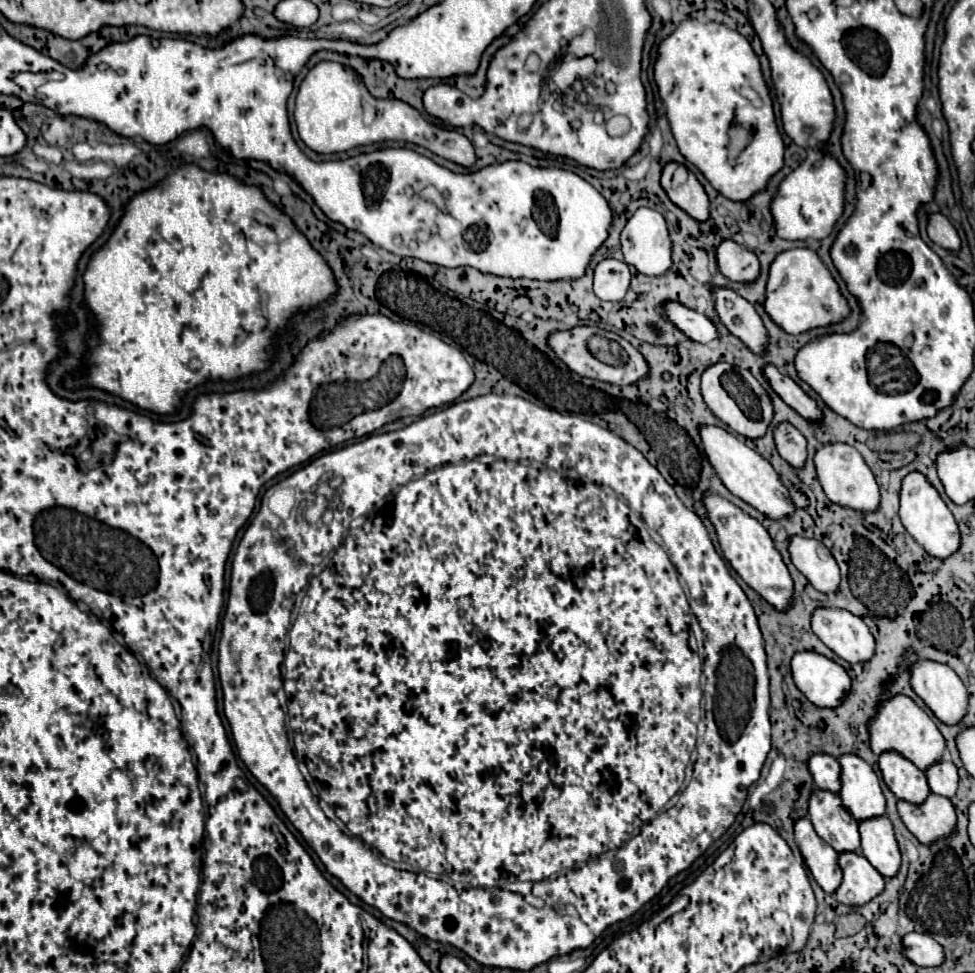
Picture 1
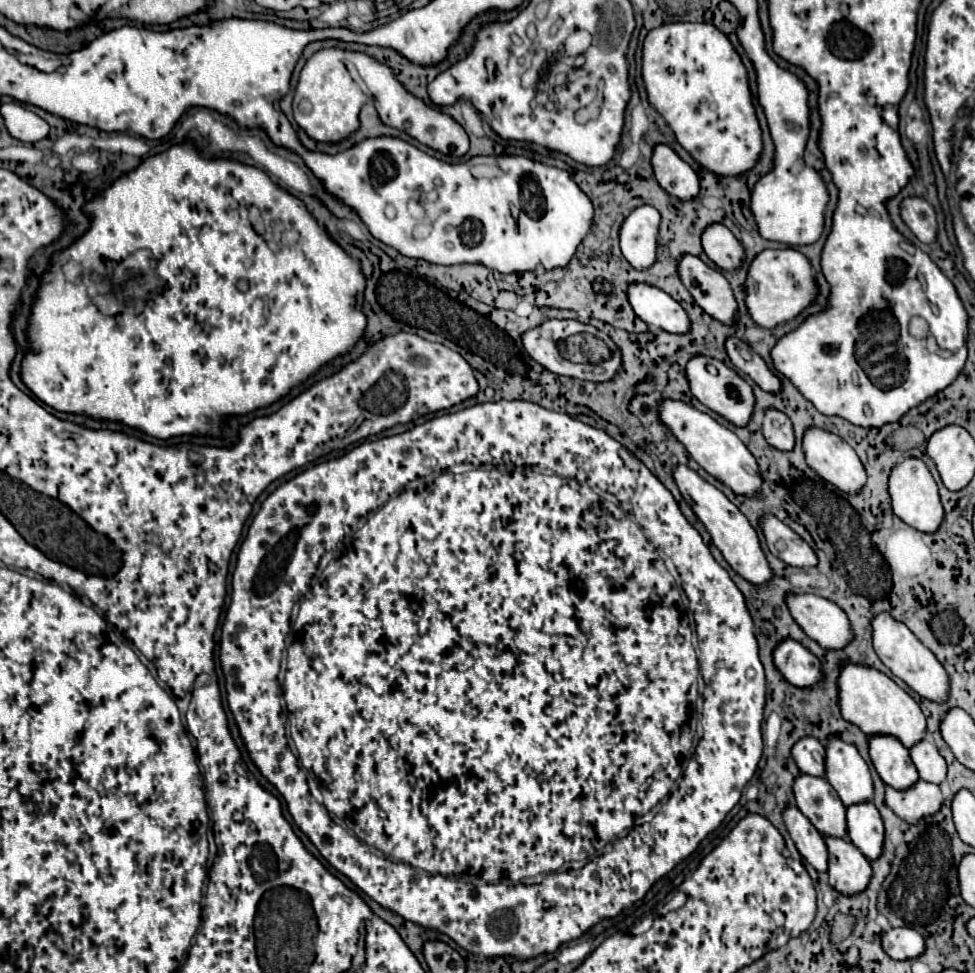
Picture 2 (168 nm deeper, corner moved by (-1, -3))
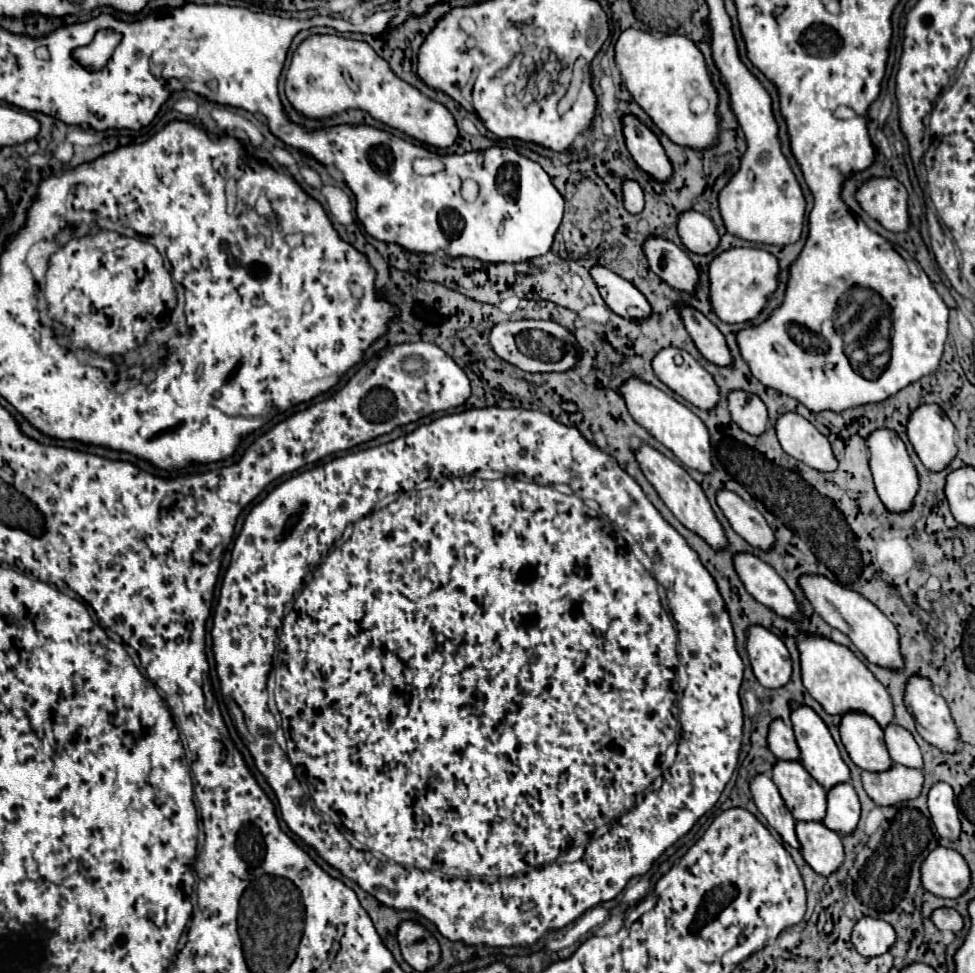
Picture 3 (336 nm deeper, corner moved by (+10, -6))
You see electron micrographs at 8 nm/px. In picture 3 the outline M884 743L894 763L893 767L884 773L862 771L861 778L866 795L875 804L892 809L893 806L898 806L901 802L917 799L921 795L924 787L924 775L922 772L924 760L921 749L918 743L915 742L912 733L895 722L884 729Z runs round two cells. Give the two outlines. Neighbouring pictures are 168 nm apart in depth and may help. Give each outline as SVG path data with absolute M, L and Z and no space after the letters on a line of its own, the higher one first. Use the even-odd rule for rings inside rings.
M895 722L891 723L884 729L884 743L894 764L923 770L924 760L921 749L907 729Z
M894 764L884 773L861 772L862 784L866 795L875 804L892 809L901 802L914 800L921 795L924 787L922 770Z

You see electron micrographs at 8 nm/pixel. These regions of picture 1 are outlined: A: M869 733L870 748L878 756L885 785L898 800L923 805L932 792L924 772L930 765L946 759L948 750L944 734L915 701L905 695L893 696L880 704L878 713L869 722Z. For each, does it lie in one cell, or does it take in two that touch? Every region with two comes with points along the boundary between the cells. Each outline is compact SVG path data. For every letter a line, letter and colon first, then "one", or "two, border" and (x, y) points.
A: two, border (878, 756), (887, 750), (894, 750), (924, 771)

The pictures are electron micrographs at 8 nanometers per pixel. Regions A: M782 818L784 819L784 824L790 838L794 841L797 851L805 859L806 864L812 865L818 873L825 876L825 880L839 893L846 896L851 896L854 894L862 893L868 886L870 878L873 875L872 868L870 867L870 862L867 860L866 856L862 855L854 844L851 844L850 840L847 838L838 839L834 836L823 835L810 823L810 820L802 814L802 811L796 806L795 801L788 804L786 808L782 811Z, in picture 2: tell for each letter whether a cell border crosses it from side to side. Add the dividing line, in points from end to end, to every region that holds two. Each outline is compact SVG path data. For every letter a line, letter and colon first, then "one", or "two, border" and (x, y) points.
A: two, border (823, 835), (822, 839), (827, 851), (827, 868), (824, 874)

